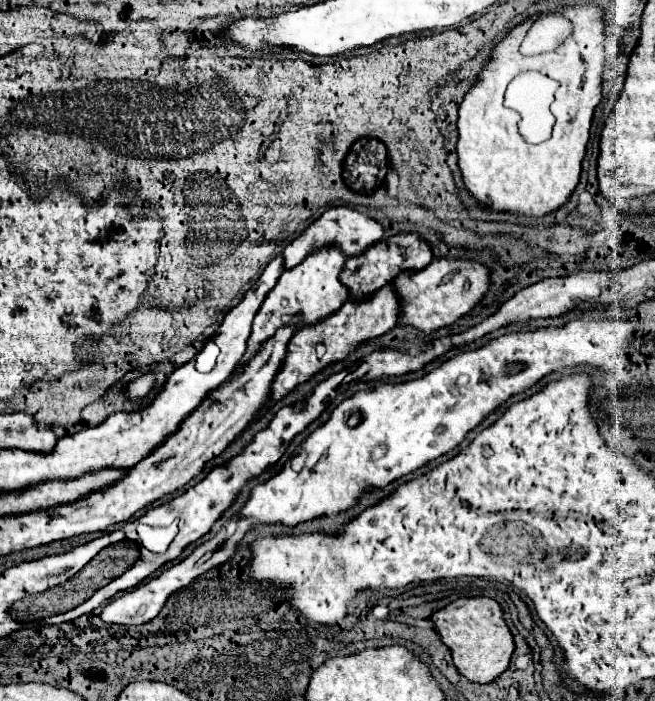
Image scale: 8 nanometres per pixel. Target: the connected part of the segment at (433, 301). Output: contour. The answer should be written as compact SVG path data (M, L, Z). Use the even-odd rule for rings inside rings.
M434 259L426 269L414 273L400 273L394 279L394 291L400 297L400 327L414 327L430 335L442 327L452 325L466 315L488 291L488 269L466 259Z

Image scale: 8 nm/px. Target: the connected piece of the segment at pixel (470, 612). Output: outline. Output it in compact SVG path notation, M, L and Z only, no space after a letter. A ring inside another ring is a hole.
M462 597L430 617L442 641L450 647L454 665L472 683L492 683L502 675L514 653L514 637L504 619L502 607L490 597Z

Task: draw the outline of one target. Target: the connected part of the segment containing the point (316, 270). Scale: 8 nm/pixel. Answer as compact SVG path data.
M322 247L322 249L316 249L314 253L310 253L306 257L306 261L302 261L302 265L298 265L290 271L284 271L280 275L276 287L268 293L266 301L262 303L262 309L254 317L252 335L248 339L248 349L234 371L242 371L246 367L246 361L250 361L250 357L254 357L254 353L258 353L262 343L268 341L280 327L288 327L288 325L306 327L306 325L314 325L314 323L330 317L330 313L336 313L350 297L346 285L342 285L338 281L338 275L340 275L344 263L346 263L346 257L342 255L340 249Z

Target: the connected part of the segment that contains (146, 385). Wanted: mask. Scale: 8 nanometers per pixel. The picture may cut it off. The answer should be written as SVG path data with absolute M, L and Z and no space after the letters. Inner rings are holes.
M144 373L144 375L140 375L140 379L136 379L134 383L128 385L126 397L128 399L144 399L148 395L148 391L152 389L152 385L154 385L154 373Z

